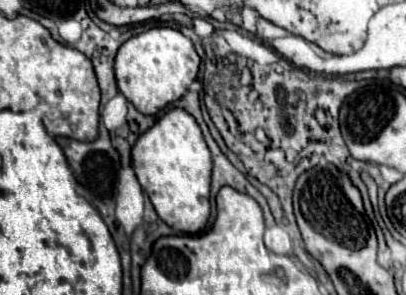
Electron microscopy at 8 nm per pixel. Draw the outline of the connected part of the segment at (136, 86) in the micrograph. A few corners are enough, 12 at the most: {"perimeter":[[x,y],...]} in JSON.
{"perimeter":[[152,28],[116,54],[142,114],[180,100],[200,70],[190,38]]}

